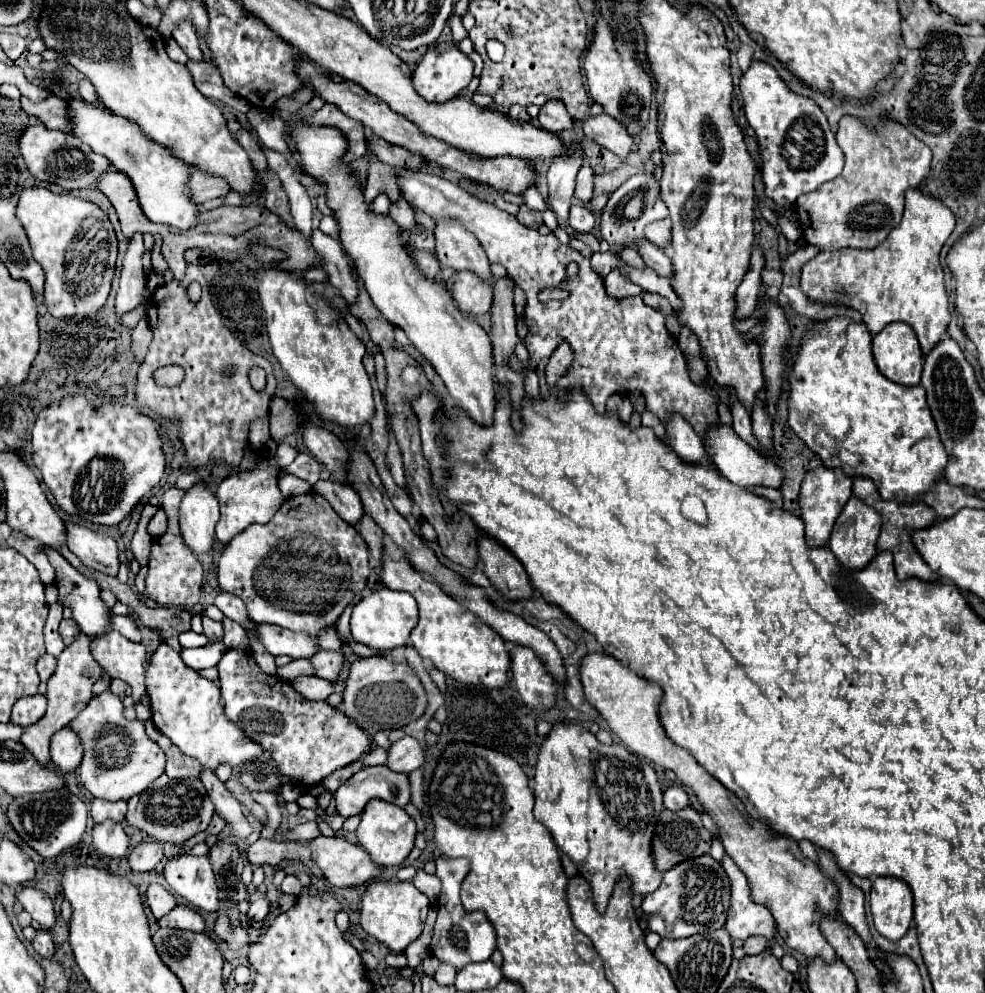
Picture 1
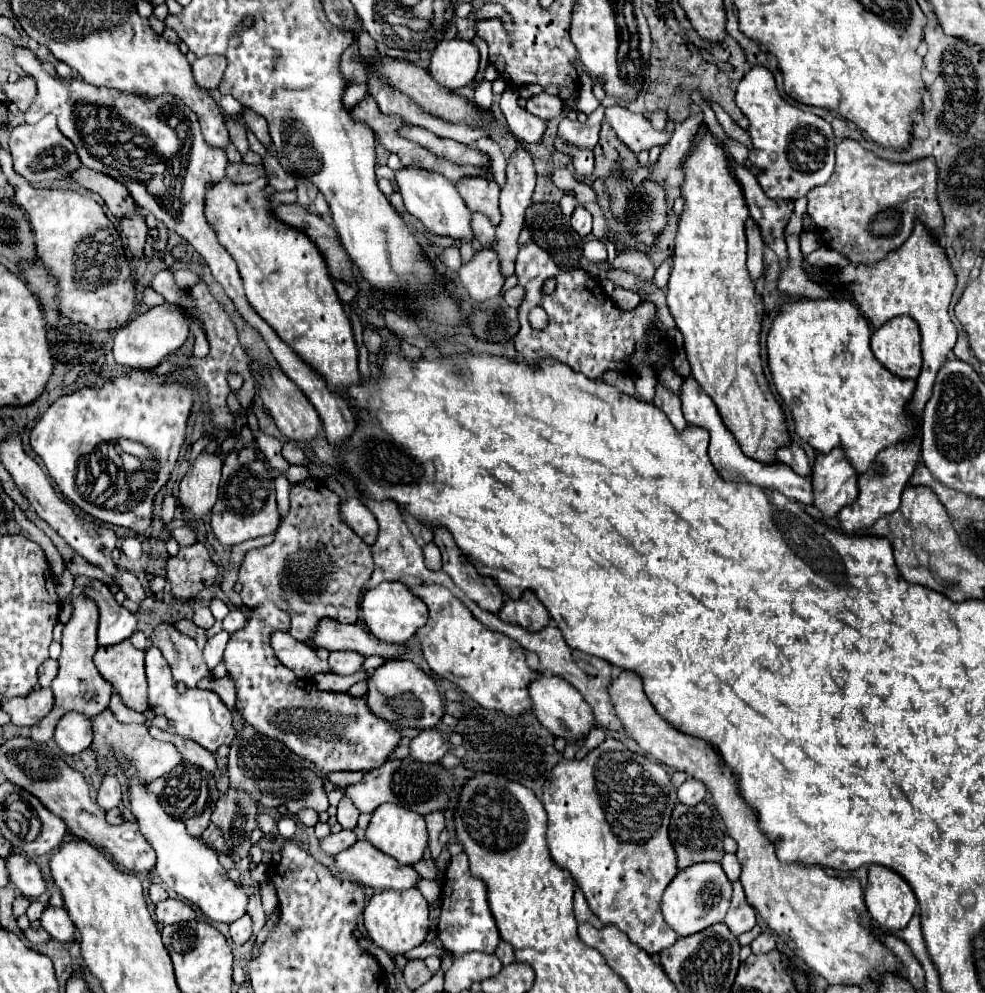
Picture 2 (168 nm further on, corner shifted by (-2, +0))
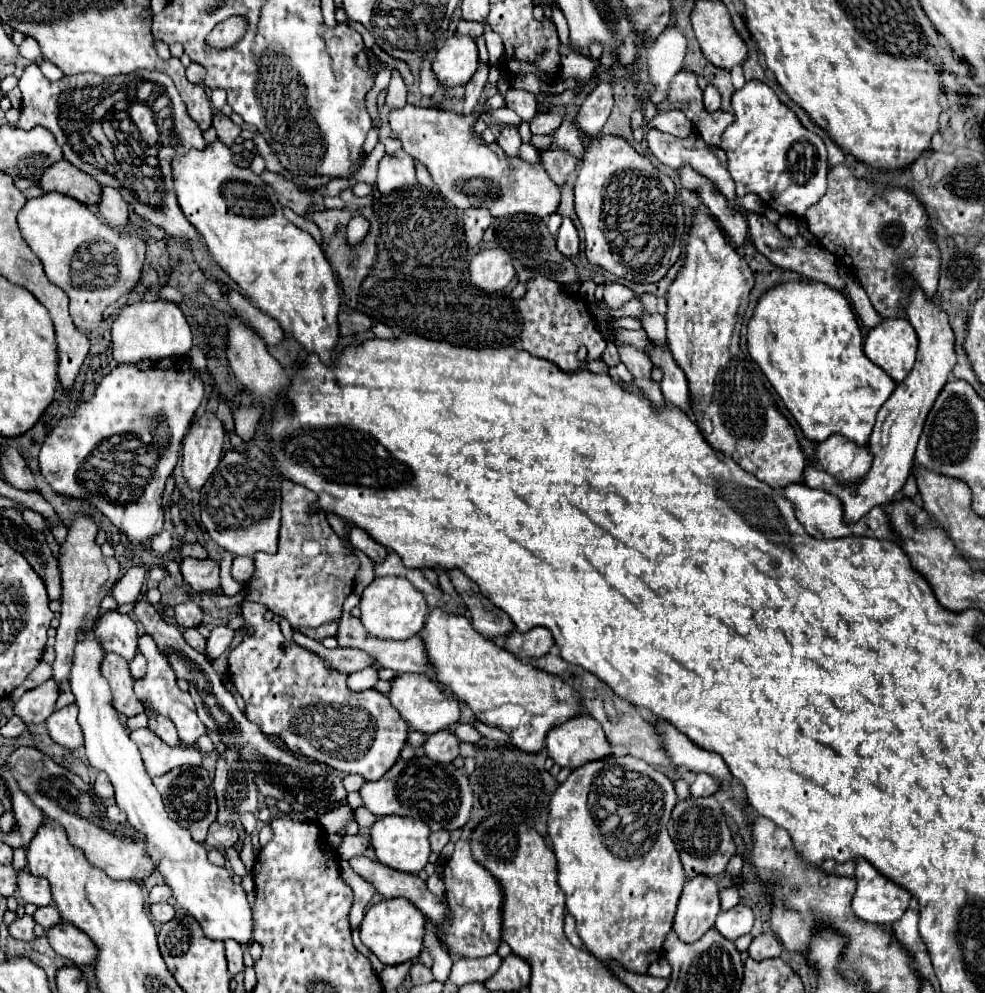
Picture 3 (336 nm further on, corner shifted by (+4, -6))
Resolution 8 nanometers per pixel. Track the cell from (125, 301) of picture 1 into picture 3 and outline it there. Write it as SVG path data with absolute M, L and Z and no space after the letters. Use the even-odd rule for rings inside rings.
M102 185L98 211L106 219L108 225L126 225L128 223L128 203L112 187Z

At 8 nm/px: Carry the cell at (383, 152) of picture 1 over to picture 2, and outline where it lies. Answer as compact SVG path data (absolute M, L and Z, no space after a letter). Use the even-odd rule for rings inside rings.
M462 177L458 181L454 181L456 191L460 193L460 197L468 203L468 207L472 209L472 213L484 213L492 225L498 225L498 217L500 217L500 209L498 209L498 193L500 187L496 185L496 181L490 177Z

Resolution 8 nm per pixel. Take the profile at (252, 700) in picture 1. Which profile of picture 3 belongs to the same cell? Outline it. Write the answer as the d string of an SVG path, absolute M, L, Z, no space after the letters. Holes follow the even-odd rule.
M244 601L242 617L254 627L254 635L244 635L242 643L228 657L228 675L246 703L246 717L256 723L264 735L278 735L294 753L302 753L310 759L324 761L330 767L362 775L366 781L378 781L398 761L400 751L408 739L408 723L392 707L390 699L376 689L354 693L348 689L346 673L328 667L316 653L288 641L276 621L264 619L266 607L260 603Z

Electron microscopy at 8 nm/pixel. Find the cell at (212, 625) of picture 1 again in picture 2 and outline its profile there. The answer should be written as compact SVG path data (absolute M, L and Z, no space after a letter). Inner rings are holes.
M198 607L198 609L194 611L192 621L194 621L198 627L202 627L202 629L210 629L210 627L214 625L214 617L212 617L210 609L206 609L206 607Z

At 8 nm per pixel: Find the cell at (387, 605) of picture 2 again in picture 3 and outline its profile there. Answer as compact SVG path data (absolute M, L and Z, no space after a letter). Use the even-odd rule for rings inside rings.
M376 577L362 593L360 599L362 623L372 635L382 639L410 639L424 627L428 605L424 595L404 577Z

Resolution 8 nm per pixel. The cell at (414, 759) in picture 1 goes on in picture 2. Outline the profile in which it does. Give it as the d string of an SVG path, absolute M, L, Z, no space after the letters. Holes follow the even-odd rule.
M432 729L420 731L410 741L410 757L416 759L416 761L422 761L422 763L438 763L444 757L446 751L448 751L446 743Z

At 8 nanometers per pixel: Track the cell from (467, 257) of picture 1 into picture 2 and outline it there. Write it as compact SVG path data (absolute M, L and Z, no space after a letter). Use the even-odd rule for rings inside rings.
M404 167L402 171L396 173L396 183L404 197L404 205L406 205L408 213L414 215L416 219L420 219L430 231L434 231L438 235L446 235L460 245L474 241L474 233L470 227L472 213L466 207L466 203L462 201L462 197L458 195L458 191L454 189L454 185L444 175L422 169L422 167Z

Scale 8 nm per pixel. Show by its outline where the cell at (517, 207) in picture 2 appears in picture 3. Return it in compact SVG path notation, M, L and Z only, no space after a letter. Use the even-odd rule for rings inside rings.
M504 125L502 131L500 131L500 135L498 135L498 145L500 145L508 155L516 157L520 143L522 143L522 139L520 139L518 129L512 127L512 125Z

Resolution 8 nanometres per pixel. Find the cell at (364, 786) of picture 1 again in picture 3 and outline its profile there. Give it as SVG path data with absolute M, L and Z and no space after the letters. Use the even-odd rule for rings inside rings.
M418 755L410 761L398 761L380 781L368 781L360 795L364 799L366 809L370 809L376 815L410 815L418 817L432 831L444 829L454 831L468 823L472 805L474 805L474 793L468 783L468 777L460 773L452 763L436 763L430 761L426 755Z

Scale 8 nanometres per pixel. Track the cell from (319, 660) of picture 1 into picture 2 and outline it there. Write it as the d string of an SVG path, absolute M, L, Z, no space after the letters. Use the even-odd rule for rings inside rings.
M334 651L328 657L330 669L338 675L352 675L360 669L362 663L364 663L364 657L354 651Z

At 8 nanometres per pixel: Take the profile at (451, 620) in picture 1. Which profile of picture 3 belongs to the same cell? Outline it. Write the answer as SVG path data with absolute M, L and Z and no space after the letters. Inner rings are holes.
M432 609L422 629L428 659L438 681L452 689L452 693L464 701L476 715L484 711L516 705L516 723L508 723L504 717L504 731L512 737L512 743L524 753L540 753L546 747L546 735L554 727L566 723L572 717L582 715L582 695L566 685L560 677L542 669L522 663L510 651L494 645L492 639L480 635L472 623L454 613Z

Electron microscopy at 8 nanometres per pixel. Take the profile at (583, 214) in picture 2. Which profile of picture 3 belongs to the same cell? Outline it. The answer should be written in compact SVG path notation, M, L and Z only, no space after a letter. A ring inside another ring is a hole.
M564 217L562 225L560 225L560 231L558 231L558 235L556 235L556 247L558 247L558 251L560 251L562 255L566 255L566 257L576 257L578 251L580 251L578 245L580 245L580 239L578 239L576 227L574 227L572 219Z

